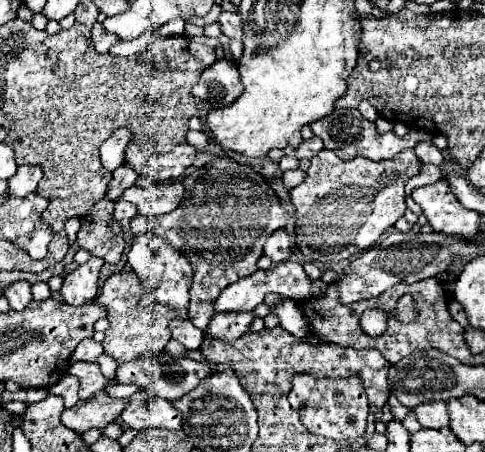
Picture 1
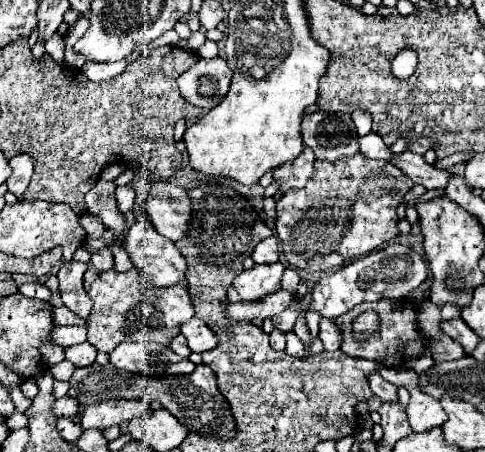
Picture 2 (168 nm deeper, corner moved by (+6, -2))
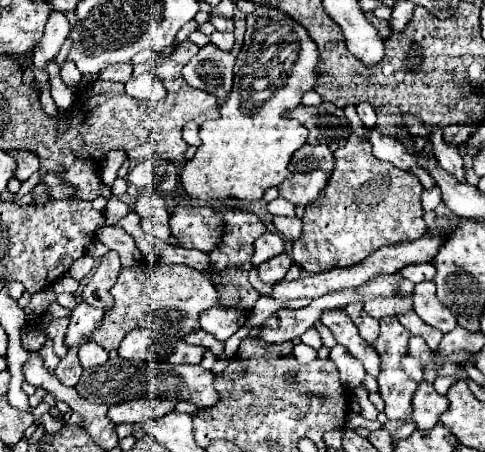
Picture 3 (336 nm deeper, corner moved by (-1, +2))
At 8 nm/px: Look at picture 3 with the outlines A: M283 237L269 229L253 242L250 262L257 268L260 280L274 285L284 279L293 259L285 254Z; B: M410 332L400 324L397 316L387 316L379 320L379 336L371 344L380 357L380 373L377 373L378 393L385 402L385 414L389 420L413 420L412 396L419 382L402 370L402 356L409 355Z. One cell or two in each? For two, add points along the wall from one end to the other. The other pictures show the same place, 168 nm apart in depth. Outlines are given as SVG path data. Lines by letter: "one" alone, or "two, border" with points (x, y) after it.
A: two, border (283, 253), (269, 257), (256, 267)
B: one

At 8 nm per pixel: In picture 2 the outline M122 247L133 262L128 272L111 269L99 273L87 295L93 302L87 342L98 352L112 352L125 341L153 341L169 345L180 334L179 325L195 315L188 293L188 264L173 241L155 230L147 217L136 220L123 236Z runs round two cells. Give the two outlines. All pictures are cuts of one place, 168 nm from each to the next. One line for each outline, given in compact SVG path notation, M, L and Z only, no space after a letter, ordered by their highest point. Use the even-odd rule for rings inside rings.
M147 217L136 220L130 226L128 232L123 236L122 247L133 262L133 267L137 268L142 277L149 280L154 287L168 288L186 279L188 264L186 264L185 256L177 250L173 241L165 239L165 236L155 230Z
M135 267L128 270L128 272L117 272L117 270L111 269L99 273L99 276L91 284L87 295L93 302L91 313L86 318L88 323L87 342L95 346L98 352L110 353L117 345L125 341L153 341L169 345L180 334L180 331L178 331L179 325L184 324L195 315L186 279L172 287L157 288L149 280L144 279Z

